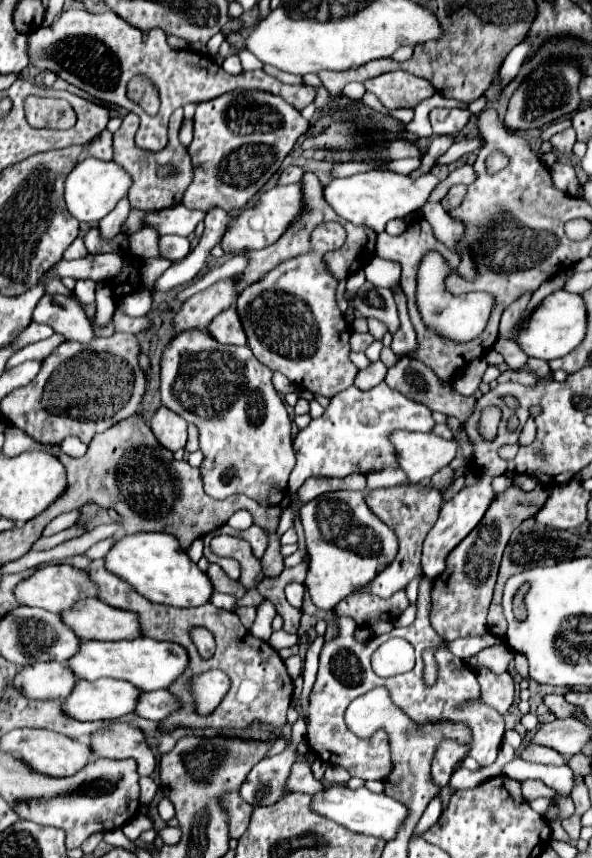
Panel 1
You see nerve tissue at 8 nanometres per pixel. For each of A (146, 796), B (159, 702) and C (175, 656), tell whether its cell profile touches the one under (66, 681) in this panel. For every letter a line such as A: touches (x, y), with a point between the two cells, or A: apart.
A: apart
B: apart
C: touches (71, 671)

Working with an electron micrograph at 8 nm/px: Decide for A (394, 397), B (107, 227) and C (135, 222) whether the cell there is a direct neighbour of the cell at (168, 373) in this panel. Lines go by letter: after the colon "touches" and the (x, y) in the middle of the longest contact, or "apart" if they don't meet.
A: touches (294, 464)
B: apart
C: apart

